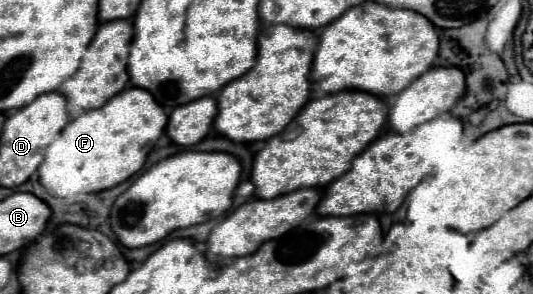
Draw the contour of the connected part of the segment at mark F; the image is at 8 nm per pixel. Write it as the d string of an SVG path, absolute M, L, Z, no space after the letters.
M128 87L122 93L118 93L116 97L112 97L104 107L70 111L70 115L72 115L72 123L68 123L64 129L60 129L60 133L56 133L56 137L52 137L50 143L46 141L46 145L50 145L50 147L46 149L46 155L38 167L40 183L54 197L72 197L78 193L104 191L104 189L110 189L110 187L126 181L128 177L132 177L134 173L138 173L144 167L150 149L162 137L162 133L168 125L168 115L164 113L164 109L156 103L152 93L148 93L142 87Z

